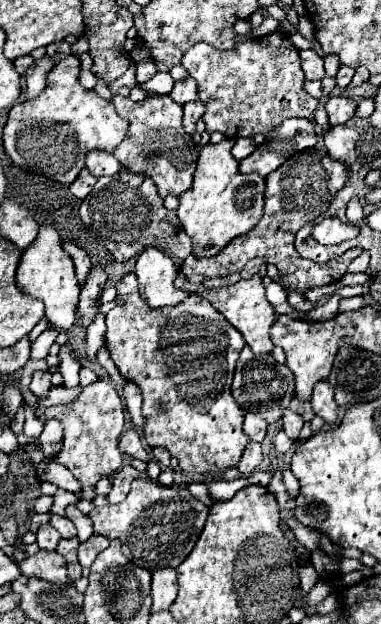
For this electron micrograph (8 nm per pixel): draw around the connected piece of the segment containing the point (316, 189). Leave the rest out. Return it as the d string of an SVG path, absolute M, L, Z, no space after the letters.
M306 149L292 155L288 161L284 161L284 165L280 165L276 171L272 171L266 177L266 193L264 193L266 209L256 229L252 229L244 237L236 237L236 241L232 241L232 245L222 249L216 257L196 259L194 255L190 255L182 263L182 273L186 277L194 273L200 273L206 277L222 277L232 271L240 271L248 259L260 257L264 263L272 263L278 267L282 277L280 285L284 289L296 289L302 293L308 287L320 287L320 285L338 281L346 273L348 263L356 259L363 250L353 248L328 263L314 263L296 253L294 235L296 235L296 229L300 229L300 225L306 225L308 219L316 219L324 213L324 209L328 209L332 197L344 187L346 181L348 181L348 167L342 161L328 157L324 151Z

